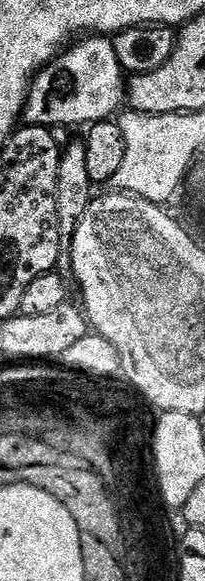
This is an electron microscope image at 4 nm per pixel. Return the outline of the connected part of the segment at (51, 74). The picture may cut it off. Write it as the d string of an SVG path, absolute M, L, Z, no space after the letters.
M85 36L74 41L55 61L48 62L29 84L29 98L25 101L24 121L30 126L82 126L88 128L94 122L103 122L114 117L120 106L127 102L127 75L115 56L112 37Z

